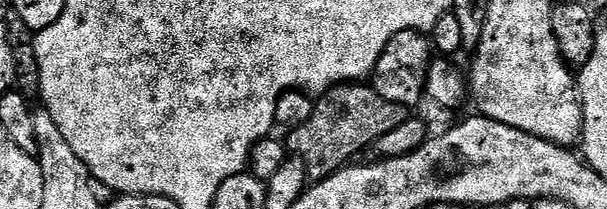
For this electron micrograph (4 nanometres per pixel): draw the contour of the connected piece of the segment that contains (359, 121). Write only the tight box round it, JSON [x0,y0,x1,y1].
[286,83,405,183]

